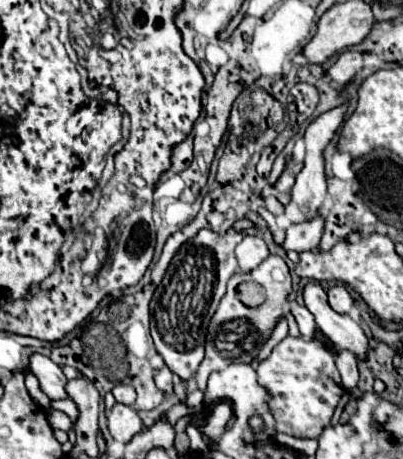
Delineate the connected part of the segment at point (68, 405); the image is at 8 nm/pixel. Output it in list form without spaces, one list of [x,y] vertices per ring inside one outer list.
[[[69,399],[52,400],[51,408],[64,411],[71,418],[73,425],[75,426],[75,422],[79,416],[79,410],[72,400]]]

